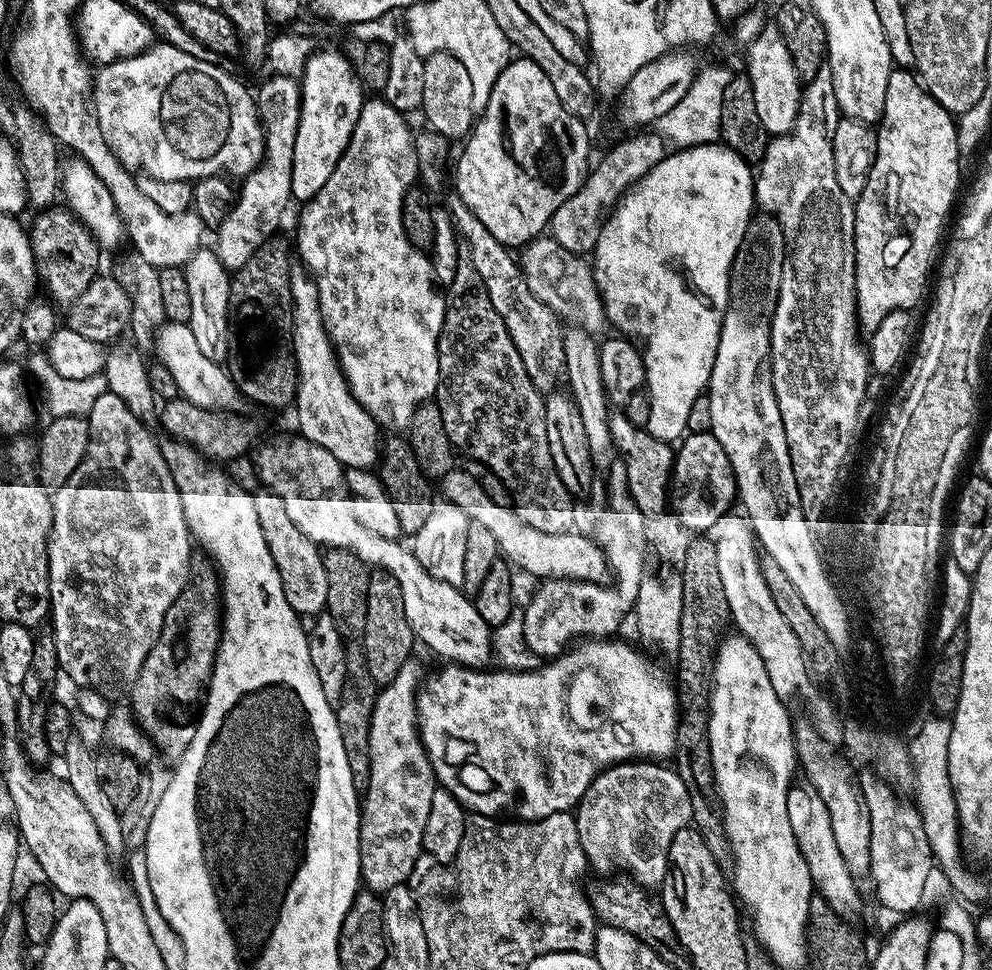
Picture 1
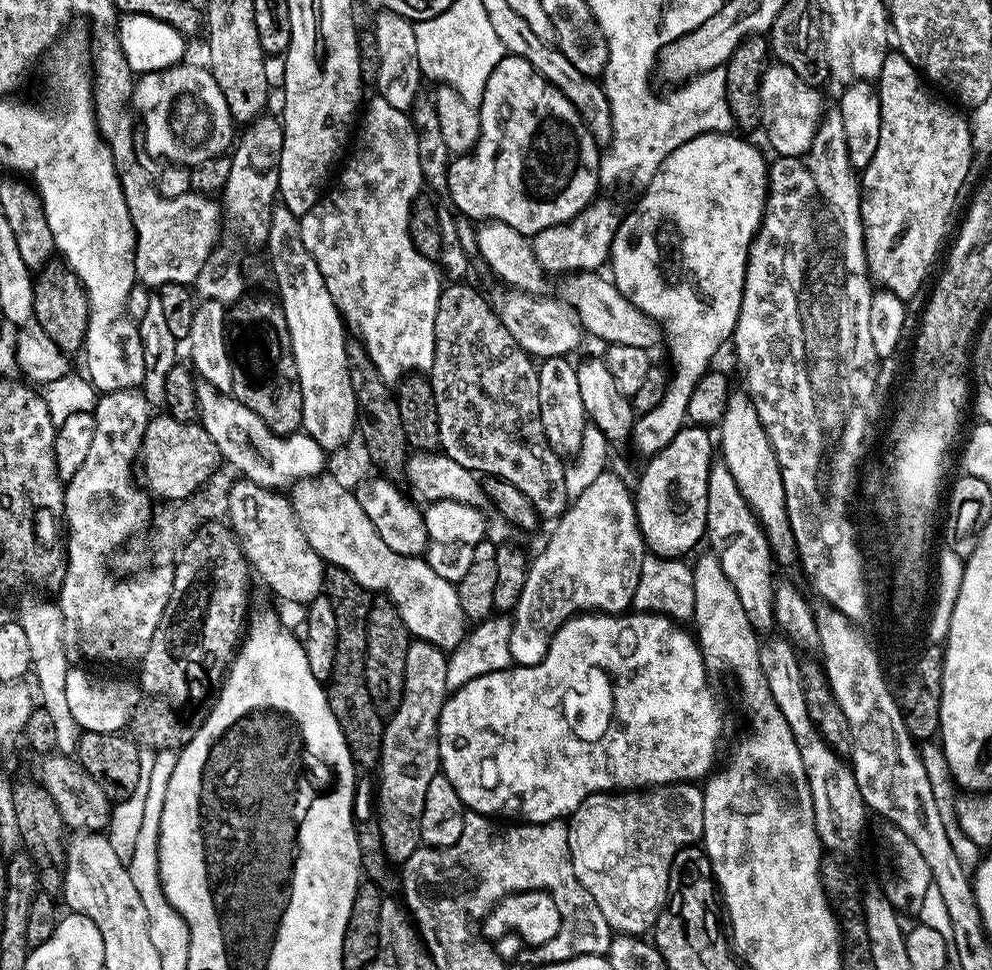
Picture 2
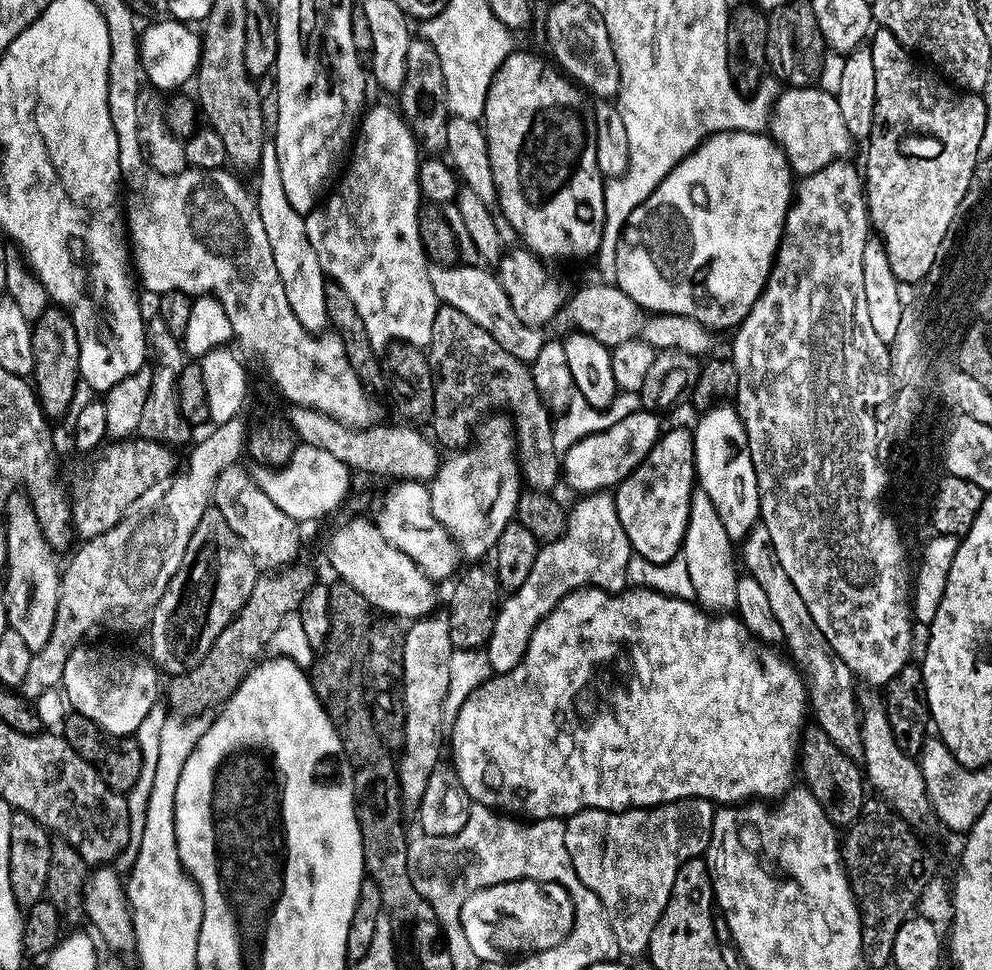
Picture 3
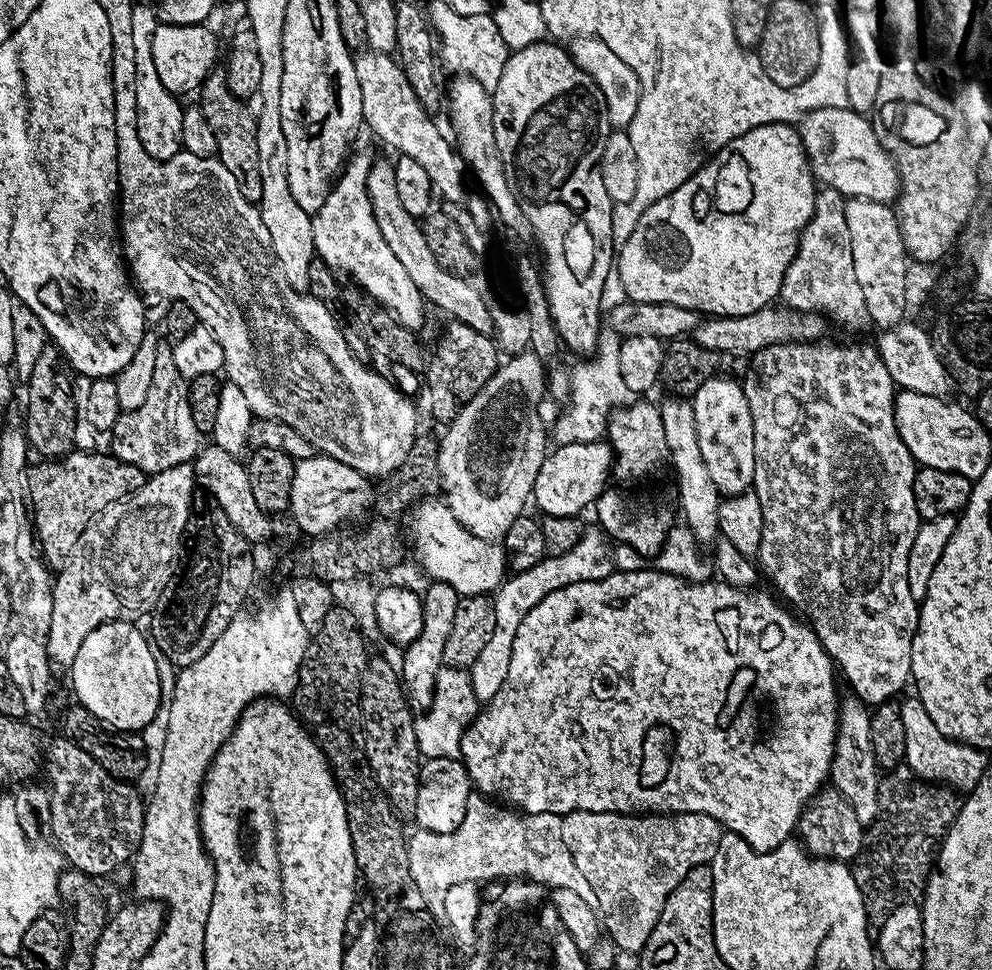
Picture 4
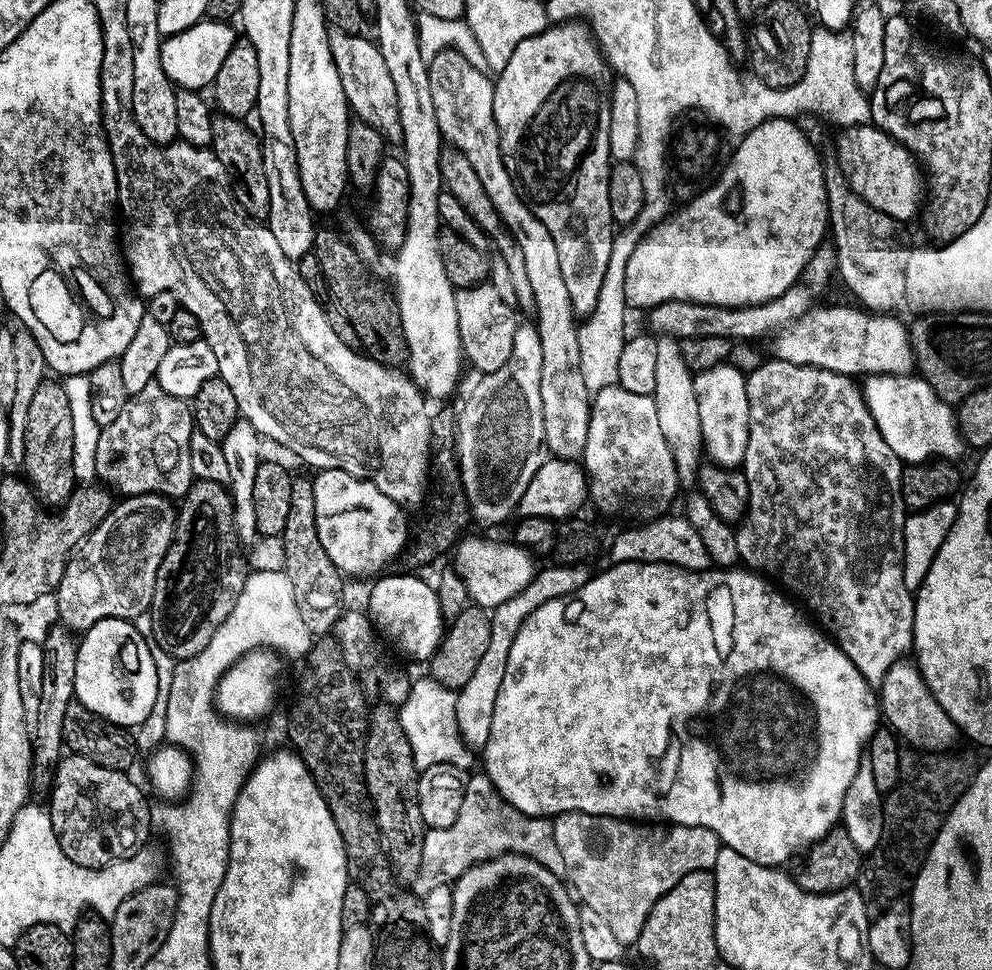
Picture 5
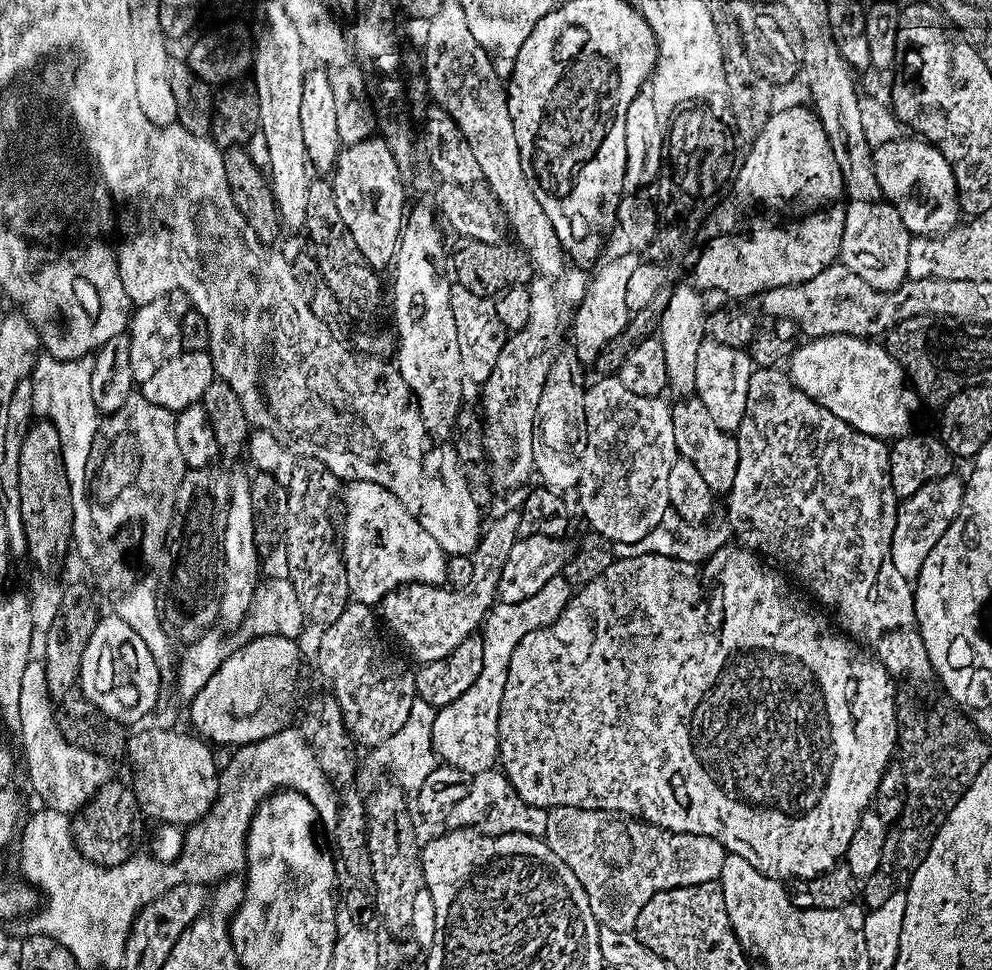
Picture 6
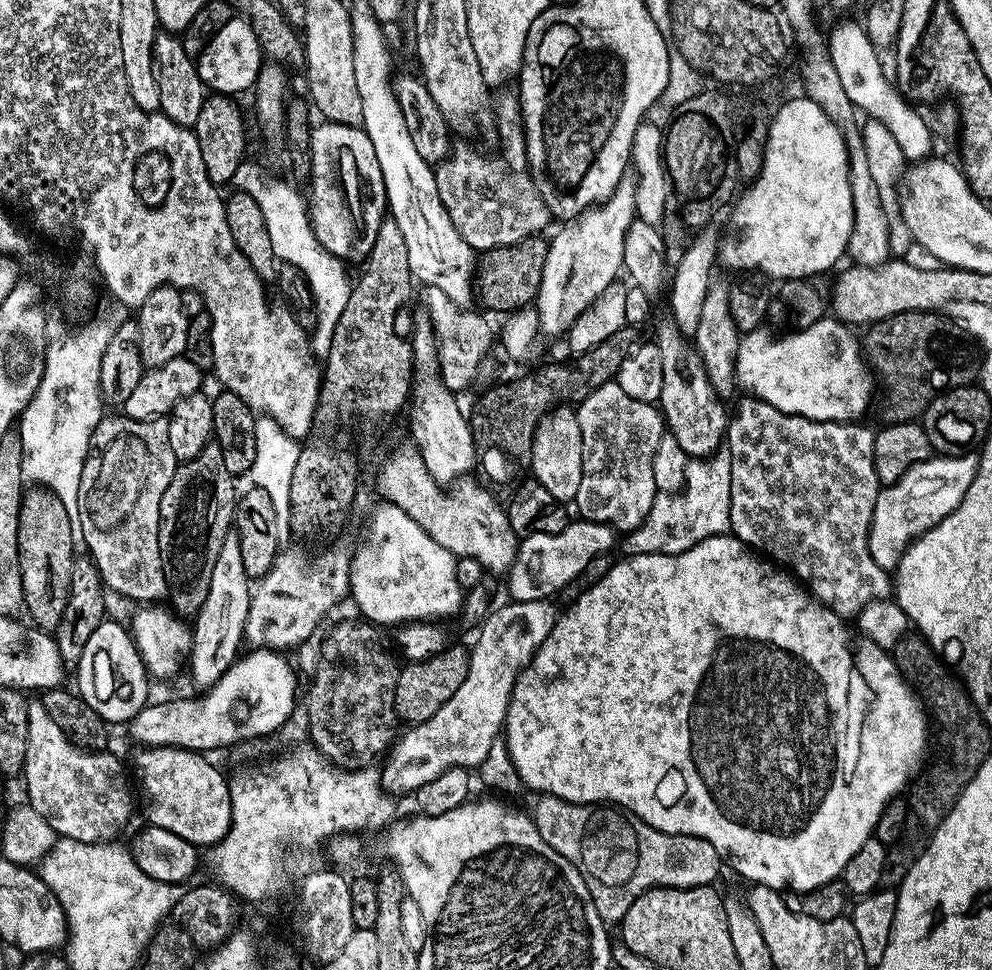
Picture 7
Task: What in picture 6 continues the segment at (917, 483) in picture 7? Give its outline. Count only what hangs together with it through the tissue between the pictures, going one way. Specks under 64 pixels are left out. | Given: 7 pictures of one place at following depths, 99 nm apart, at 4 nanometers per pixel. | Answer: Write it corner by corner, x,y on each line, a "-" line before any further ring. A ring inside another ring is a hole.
953,474
938,478
922,486
918,494
906,498
899,505
892,539
892,557
898,574
902,574
902,578
909,582
915,582
919,578
926,558
930,558
931,552
949,535
948,527
950,522
954,522
964,497
965,481
958,477
959,475

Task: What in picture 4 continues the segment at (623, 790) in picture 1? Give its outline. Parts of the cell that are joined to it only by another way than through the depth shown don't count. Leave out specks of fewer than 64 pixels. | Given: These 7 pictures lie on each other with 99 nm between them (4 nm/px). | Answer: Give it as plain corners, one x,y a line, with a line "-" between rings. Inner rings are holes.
569,812
564,816
564,821
562,822
562,838
566,842
566,850
570,850
578,870
582,870
586,882
590,882
590,890
594,890
594,895
598,898
598,912
602,917
602,928
606,933
607,939
612,941
621,953
632,952
632,954
638,954
646,946
646,938
650,938
650,930
654,930
654,926
660,917
660,911
664,908
666,898
676,889
678,882
682,882
682,878
686,878
686,874
691,868
697,868
699,864
711,865
714,854
722,847
722,841
725,839
725,836
725,829
721,828
719,822
714,818
710,818
710,814
698,814
697,812
674,812
671,814

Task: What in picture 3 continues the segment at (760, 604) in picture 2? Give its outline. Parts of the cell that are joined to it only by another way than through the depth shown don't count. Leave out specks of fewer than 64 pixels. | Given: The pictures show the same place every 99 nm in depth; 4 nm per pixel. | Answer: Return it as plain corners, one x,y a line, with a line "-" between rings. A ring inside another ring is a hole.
720,402
703,413
694,427
692,445
696,451
696,478
699,491
714,502
726,534
734,542
743,541
760,520
760,495
756,467
750,458
750,446
740,416
731,403

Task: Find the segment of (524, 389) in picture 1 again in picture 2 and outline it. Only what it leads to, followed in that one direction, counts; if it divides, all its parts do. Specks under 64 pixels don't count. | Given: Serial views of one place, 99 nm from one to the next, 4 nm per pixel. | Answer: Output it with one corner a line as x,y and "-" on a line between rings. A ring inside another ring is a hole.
452,282
441,291
438,314
434,318
434,334
436,345
430,379
432,397
440,415
439,451
454,458
458,466
466,466
466,470
497,476
518,486
518,490
522,490
522,494
534,502
534,510
541,518
545,521
559,521
570,507
563,478
566,464
556,455
550,442
546,442
546,430
542,430
537,365
533,357
516,344
486,296
484,298
482,293
475,292
468,282

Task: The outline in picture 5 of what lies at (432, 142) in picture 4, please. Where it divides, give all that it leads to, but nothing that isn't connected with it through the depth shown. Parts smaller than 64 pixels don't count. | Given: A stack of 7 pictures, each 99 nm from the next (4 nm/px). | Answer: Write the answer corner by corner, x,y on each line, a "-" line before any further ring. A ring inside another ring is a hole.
338,29
329,31
328,41
335,66
338,67
339,78
342,80
343,93
346,94
353,115
372,125
387,139
401,137
401,114
398,112
398,96
395,93
394,81
375,41
369,37
366,39
362,34
348,34

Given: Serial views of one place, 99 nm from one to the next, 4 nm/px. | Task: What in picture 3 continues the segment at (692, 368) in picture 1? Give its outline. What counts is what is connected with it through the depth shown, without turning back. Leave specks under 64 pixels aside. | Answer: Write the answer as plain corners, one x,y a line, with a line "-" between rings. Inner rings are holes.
717,132
715,136
709,136
689,156
678,162
666,178
630,214
624,231
620,233
618,242
617,280
615,285
622,289
637,303
639,308
652,314
668,313
670,315
682,315
686,318
696,319
709,330
716,328
735,329
744,321
746,314
758,300
764,283
768,280
768,274
772,269
772,262
776,258
776,251
780,245
780,236
784,233
784,219
788,213
788,207
792,205
794,195
794,173
788,166
788,159
784,157
784,151
772,139
771,135
764,132
-
639,410
629,417
598,433
592,433
574,442
562,456
562,480
576,491
576,494
591,494
615,489
616,485
639,466
650,454
662,435
660,420
655,411

